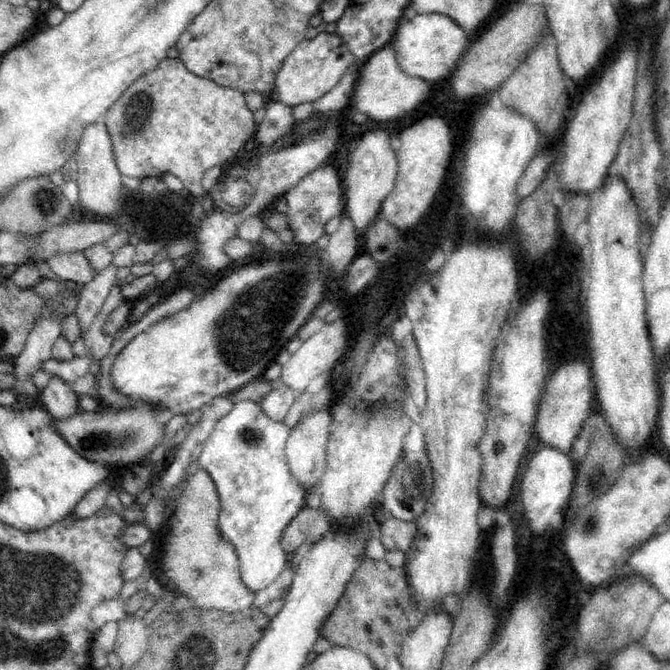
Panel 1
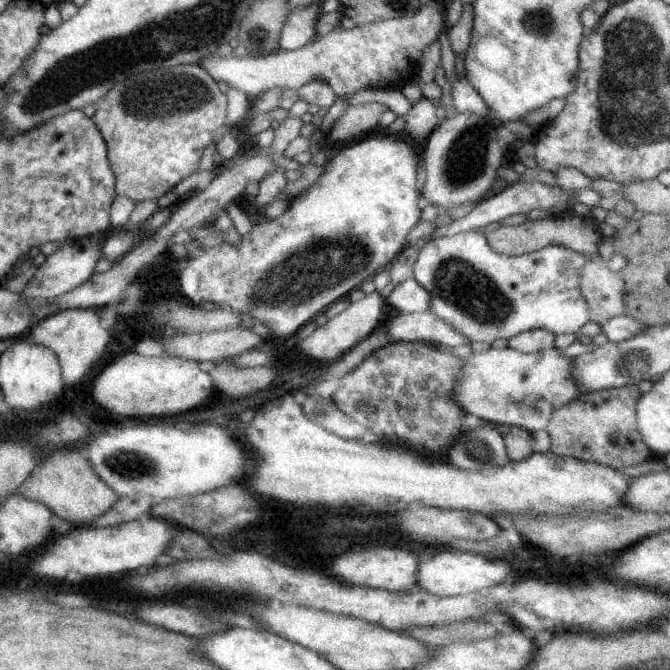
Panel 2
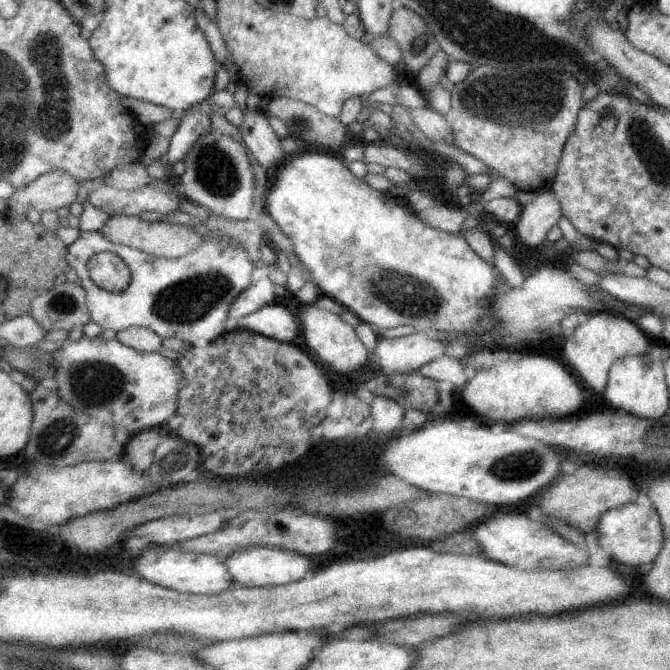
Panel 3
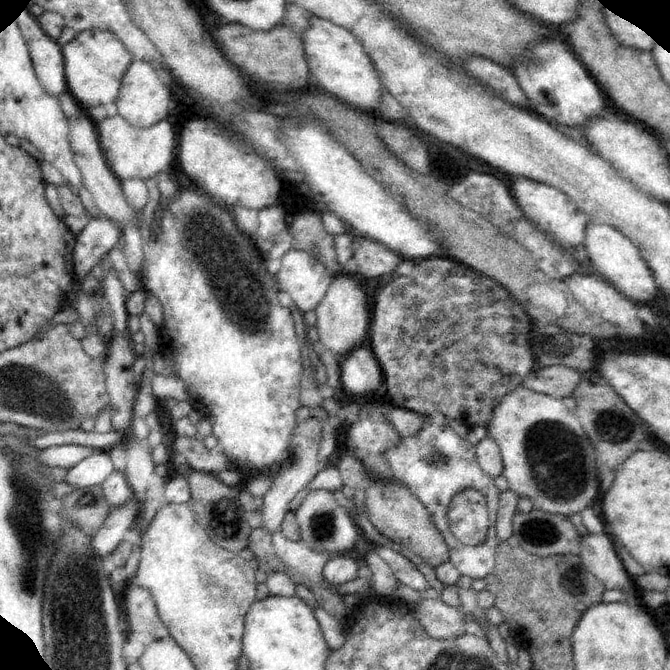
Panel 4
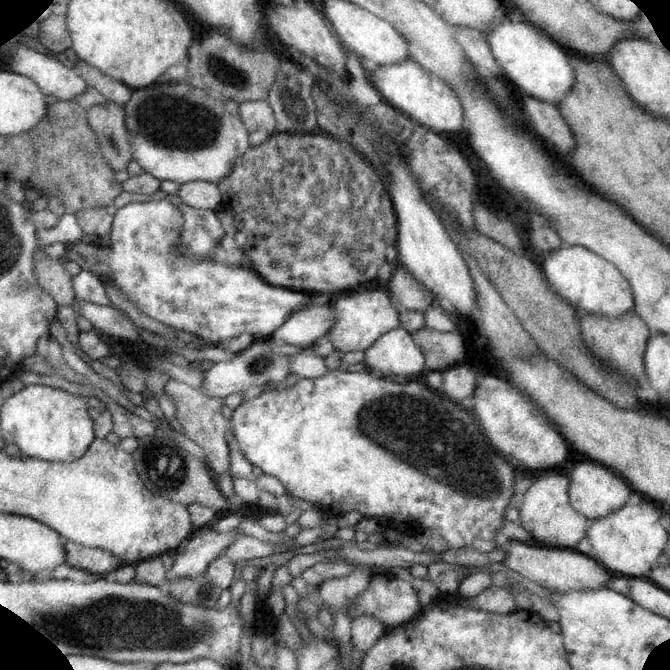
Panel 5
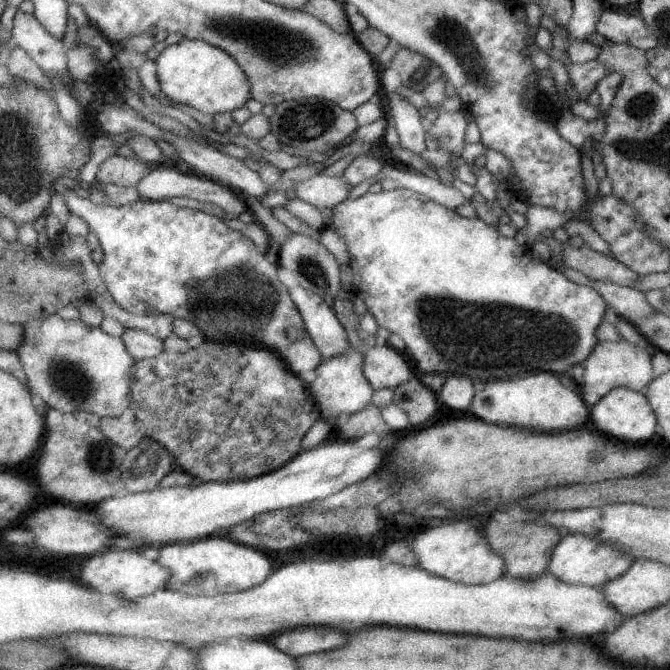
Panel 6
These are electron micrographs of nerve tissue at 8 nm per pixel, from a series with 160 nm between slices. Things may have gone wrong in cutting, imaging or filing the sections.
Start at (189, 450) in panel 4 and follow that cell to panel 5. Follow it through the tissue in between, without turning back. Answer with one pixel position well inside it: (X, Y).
(203, 421)

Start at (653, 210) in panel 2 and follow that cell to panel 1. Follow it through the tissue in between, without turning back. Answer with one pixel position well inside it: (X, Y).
(132, 644)

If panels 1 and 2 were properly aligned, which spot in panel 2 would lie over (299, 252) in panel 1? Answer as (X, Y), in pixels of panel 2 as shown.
(260, 282)

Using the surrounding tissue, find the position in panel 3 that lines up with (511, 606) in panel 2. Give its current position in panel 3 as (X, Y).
(158, 606)

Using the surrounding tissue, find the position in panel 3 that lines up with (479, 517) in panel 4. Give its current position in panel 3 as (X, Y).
(108, 287)

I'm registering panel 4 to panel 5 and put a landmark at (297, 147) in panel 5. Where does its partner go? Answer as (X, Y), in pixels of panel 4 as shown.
(526, 352)

